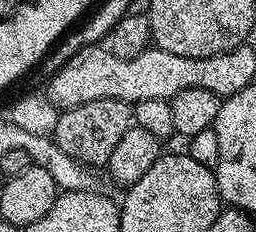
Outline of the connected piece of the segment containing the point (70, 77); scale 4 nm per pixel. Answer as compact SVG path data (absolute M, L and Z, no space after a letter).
M102 44L87 45L80 53L74 53L66 63L58 66L60 69L51 77L51 86L45 89L46 96L51 98L54 105L58 105L60 110L72 109L85 103L93 103L97 99L117 99L134 103L145 99L170 100L180 94L181 91L191 89L201 89L213 91L220 98L227 98L231 91L231 54L222 52L211 57L193 58L181 57L158 47L149 47L141 51L141 55L132 57L118 57L113 55Z

